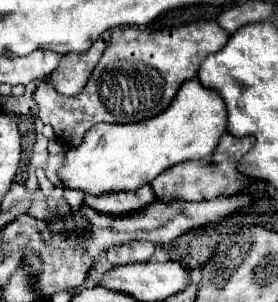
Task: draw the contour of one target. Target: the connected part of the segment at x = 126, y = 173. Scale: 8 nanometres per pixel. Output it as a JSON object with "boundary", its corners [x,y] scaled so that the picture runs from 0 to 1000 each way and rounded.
{"boundary":[[[694,255],[644,288],[622,341],[572,381],[500,407],[356,407],[320,427],[299,474],[284,487],[255,487],[234,507],[212,579],[241,619],[270,619],[342,646],[378,632],[493,626],[651,533],[737,526],[766,513],[809,434],[809,334],[781,301],[745,295],[709,255]]]}

